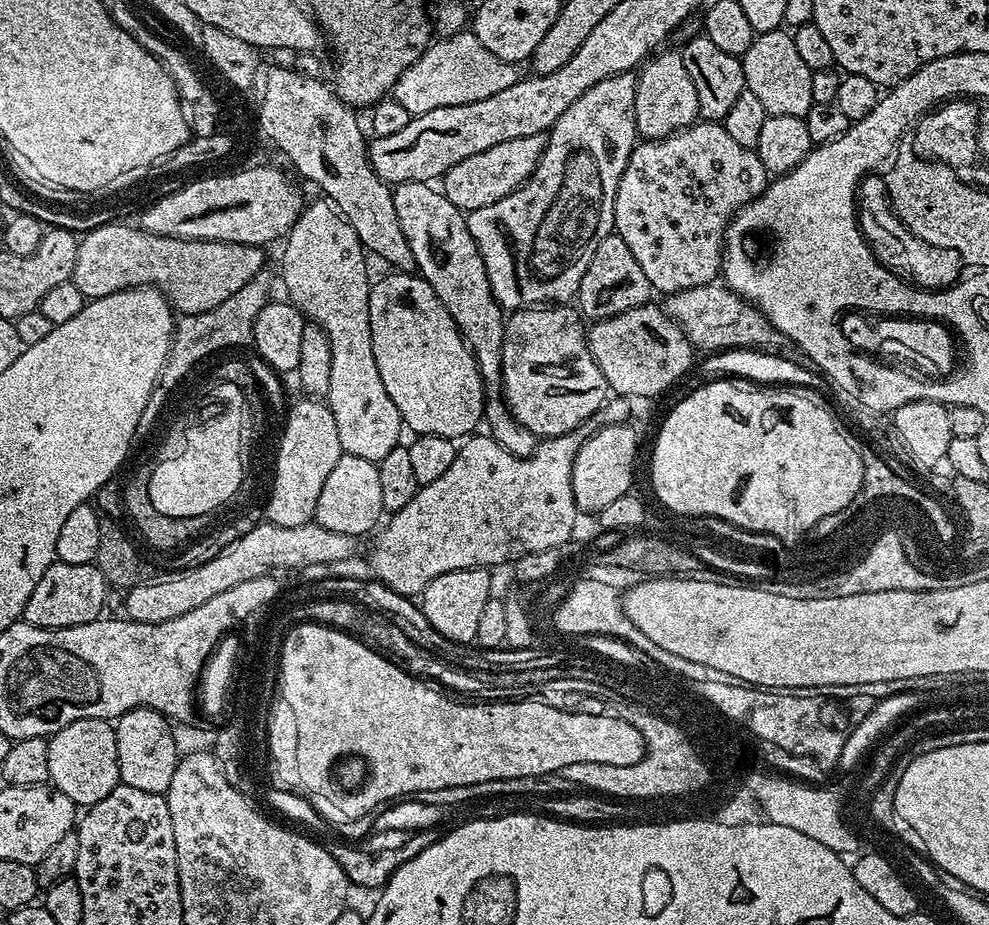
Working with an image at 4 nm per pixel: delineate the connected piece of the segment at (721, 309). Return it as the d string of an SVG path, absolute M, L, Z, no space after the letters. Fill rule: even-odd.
M720 282L683 288L680 292L671 293L663 301L664 313L680 327L682 334L691 342L693 349L711 354L725 352L728 349L759 349L761 346L778 340L778 333L768 317L760 311L755 303L732 291Z

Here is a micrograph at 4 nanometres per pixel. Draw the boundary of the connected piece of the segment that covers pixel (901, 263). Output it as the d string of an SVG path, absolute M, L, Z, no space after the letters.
M869 174L857 184L856 220L860 223L860 232L868 244L868 249L876 256L876 261L883 268L890 269L901 280L906 280L917 288L939 290L951 288L961 279L966 265L959 254L949 248L934 246L918 238L896 217L896 212L888 200L888 187L883 175Z

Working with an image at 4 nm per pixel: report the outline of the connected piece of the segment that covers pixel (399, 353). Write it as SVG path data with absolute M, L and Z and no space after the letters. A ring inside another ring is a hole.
M392 270L368 289L370 302L370 338L374 346L374 362L382 374L382 386L390 394L390 402L398 406L403 427L416 436L451 436L464 438L475 433L484 419L486 387L480 377L471 350L460 334L454 318L439 300L429 282L419 274Z

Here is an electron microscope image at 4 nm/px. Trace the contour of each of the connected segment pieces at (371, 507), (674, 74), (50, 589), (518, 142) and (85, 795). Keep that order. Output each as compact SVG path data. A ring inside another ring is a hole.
M341 454L338 458L338 466L330 470L326 478L326 486L322 486L322 494L318 494L315 523L326 530L334 530L334 534L363 538L372 527L375 529L381 523L384 515L377 465L366 458Z
M679 51L655 53L639 69L636 78L636 97L634 98L634 118L636 131L644 140L661 140L670 134L689 128L697 123L698 94L694 82L686 70L686 62Z
M54 562L48 567L46 574L42 574L38 586L34 586L34 594L30 594L30 602L26 602L24 607L23 623L39 628L73 628L101 619L109 589L109 583L95 563Z
M543 132L530 134L526 138L510 138L510 142L498 142L498 146L490 146L490 150L482 150L482 154L466 158L466 162L458 162L458 166L443 176L442 193L465 214L482 206L490 206L521 188L531 178L540 155L544 153L545 143Z
M98 718L75 720L70 722L70 726L54 733L48 740L48 745L50 783L78 806L102 802L102 798L106 798L106 794L113 792L120 783L116 729L109 721Z

